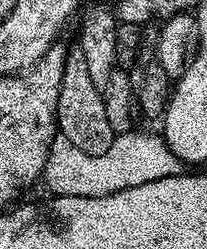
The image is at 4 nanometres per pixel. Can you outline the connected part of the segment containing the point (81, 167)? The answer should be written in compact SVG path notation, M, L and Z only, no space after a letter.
M131 130L115 135L112 146L104 154L84 154L80 146L72 146L68 138L55 135L50 143L48 158L44 162L41 183L46 184L50 196L79 196L90 198L104 194L116 194L132 186L144 186L144 182L156 182L156 178L177 176L180 161L167 146L165 139L157 131L138 132Z

